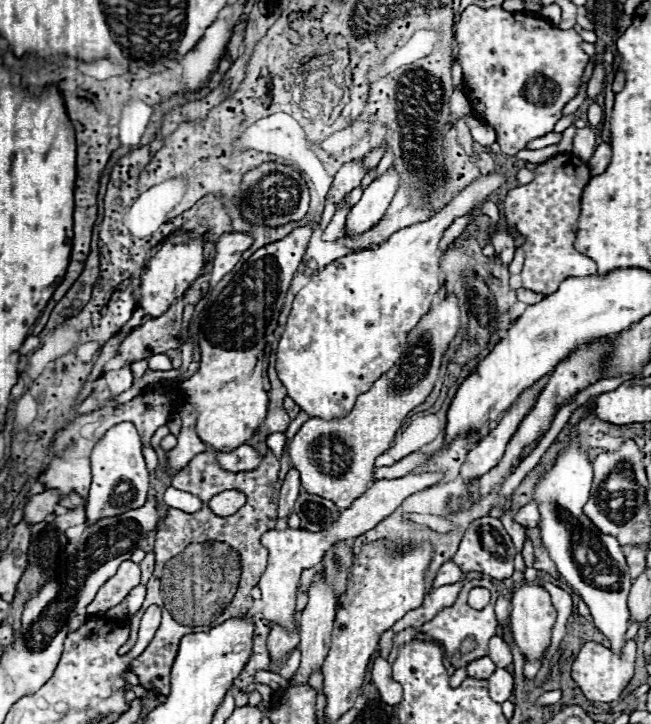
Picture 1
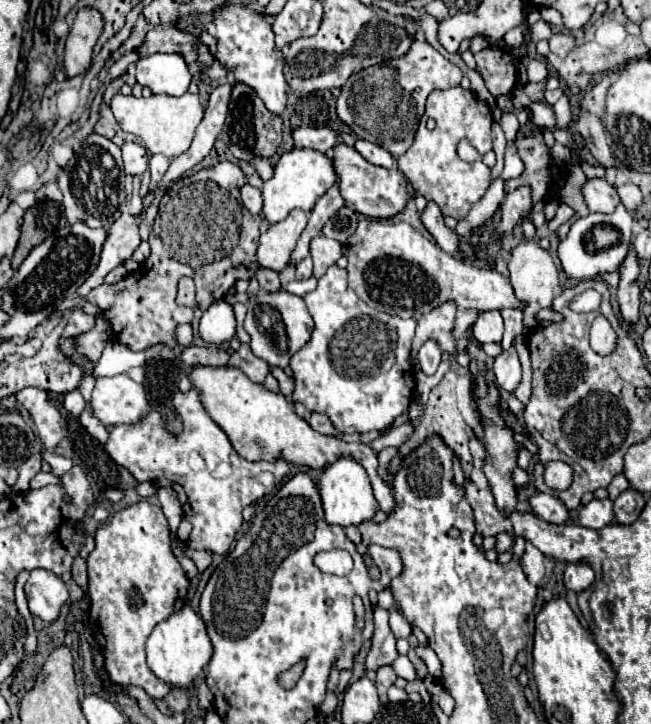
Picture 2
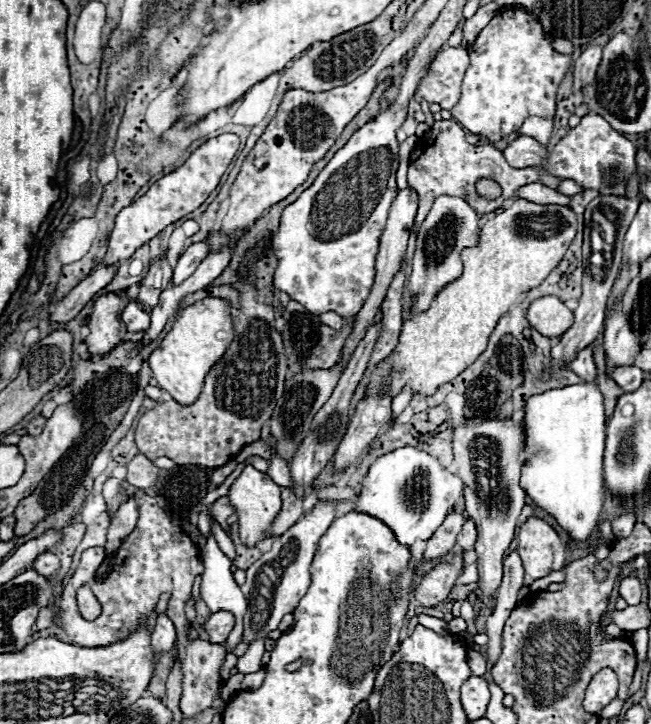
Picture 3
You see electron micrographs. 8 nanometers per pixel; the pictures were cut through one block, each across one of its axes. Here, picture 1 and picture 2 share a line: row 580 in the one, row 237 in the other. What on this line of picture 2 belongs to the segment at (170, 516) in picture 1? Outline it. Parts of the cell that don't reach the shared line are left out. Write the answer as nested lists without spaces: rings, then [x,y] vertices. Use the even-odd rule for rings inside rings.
[[[220,162],[212,168],[176,180],[170,190],[164,192],[148,238],[152,252],[144,262],[144,274],[140,276],[138,268],[122,282],[100,284],[88,294],[88,302],[98,306],[102,316],[110,322],[114,340],[134,352],[146,350],[158,342],[174,346],[176,326],[182,322],[192,322],[194,318],[190,308],[176,304],[176,284],[180,276],[194,278],[196,302],[202,310],[206,310],[214,300],[224,298],[236,280],[250,280],[254,276],[258,270],[256,248],[262,218],[250,214],[242,208],[242,204],[234,202],[234,196],[240,196],[240,186],[244,182],[246,176],[236,164]]]

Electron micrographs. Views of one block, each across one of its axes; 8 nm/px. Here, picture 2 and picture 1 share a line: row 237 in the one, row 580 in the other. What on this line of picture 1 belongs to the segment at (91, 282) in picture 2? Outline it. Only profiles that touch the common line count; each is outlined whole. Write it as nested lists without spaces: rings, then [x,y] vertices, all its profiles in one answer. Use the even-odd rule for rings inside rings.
[[[126,560],[120,564],[116,576],[112,576],[96,594],[96,598],[88,604],[86,612],[88,616],[96,616],[106,612],[108,608],[120,604],[126,594],[140,584],[140,566],[132,560]]]

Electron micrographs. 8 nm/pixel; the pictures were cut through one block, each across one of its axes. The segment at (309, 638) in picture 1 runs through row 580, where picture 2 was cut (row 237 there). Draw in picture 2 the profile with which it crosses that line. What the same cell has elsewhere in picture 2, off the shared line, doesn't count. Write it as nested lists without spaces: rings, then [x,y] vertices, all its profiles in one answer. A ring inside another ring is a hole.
[[[320,234],[312,238],[310,254],[314,260],[314,278],[322,278],[326,268],[336,264],[336,260],[342,256],[342,244]]]

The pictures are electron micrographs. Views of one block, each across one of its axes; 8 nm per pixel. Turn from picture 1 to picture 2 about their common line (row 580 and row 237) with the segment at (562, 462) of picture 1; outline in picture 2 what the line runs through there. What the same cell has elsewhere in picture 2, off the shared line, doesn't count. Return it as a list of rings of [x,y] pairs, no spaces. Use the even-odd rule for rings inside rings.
[[[620,202],[620,206],[616,206],[616,210],[612,214],[592,212],[586,218],[576,220],[572,224],[568,236],[558,246],[558,254],[560,254],[564,272],[570,278],[584,280],[584,278],[594,278],[594,276],[610,272],[610,270],[618,270],[630,250],[632,220],[634,220],[632,214],[624,208],[622,202]]]

